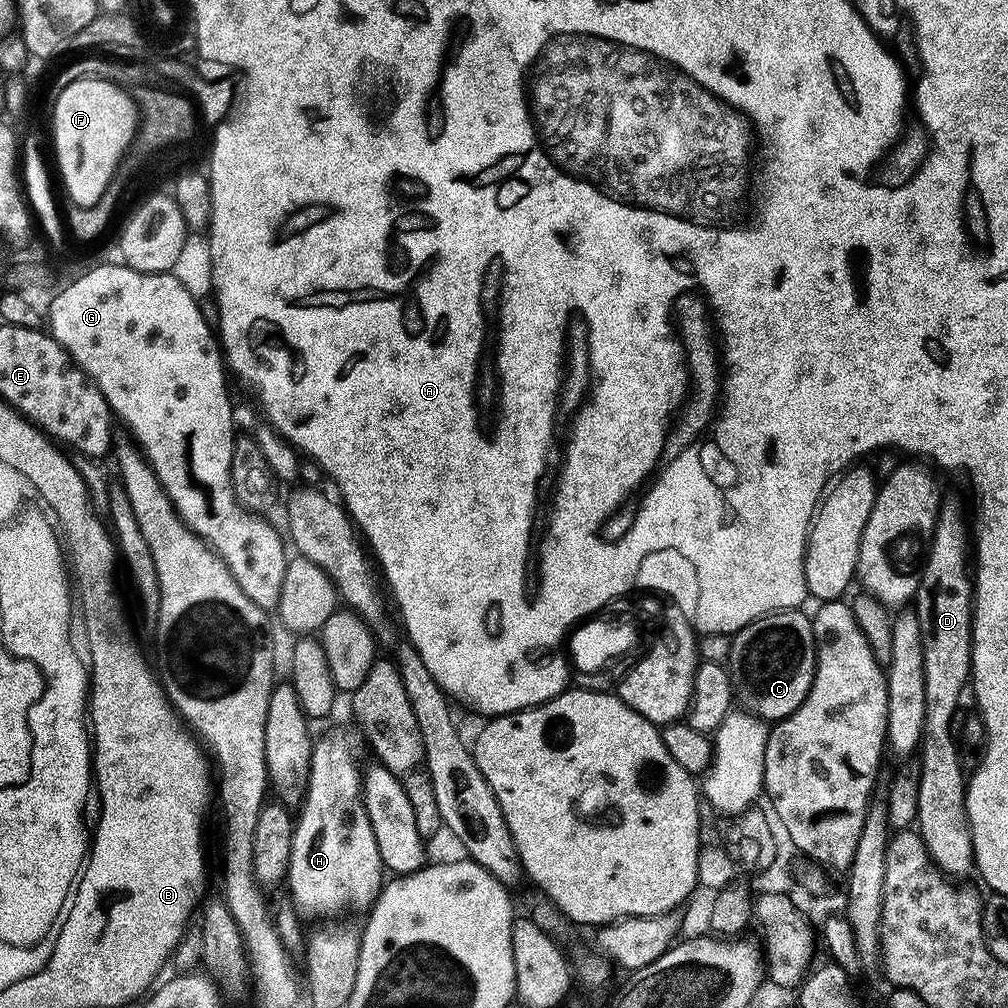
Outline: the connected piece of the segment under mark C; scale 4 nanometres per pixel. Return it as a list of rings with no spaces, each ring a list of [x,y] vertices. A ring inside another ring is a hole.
[[[800,610],[771,612],[750,622],[731,637],[726,667],[732,680],[735,703],[745,712],[751,712],[767,722],[779,722],[792,716],[794,710],[802,706],[816,673],[816,639],[812,633],[812,621],[802,613]]]

